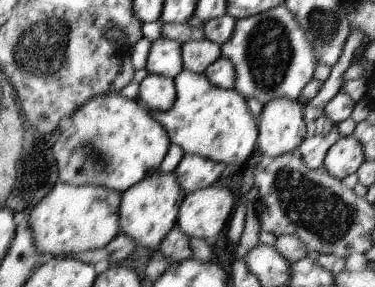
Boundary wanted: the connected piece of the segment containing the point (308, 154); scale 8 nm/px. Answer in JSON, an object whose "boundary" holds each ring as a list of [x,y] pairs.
{"boundary":[[[304,103],[304,118],[307,134],[297,152],[311,170],[321,167],[327,151],[339,140],[338,124],[325,116],[324,110]]]}

